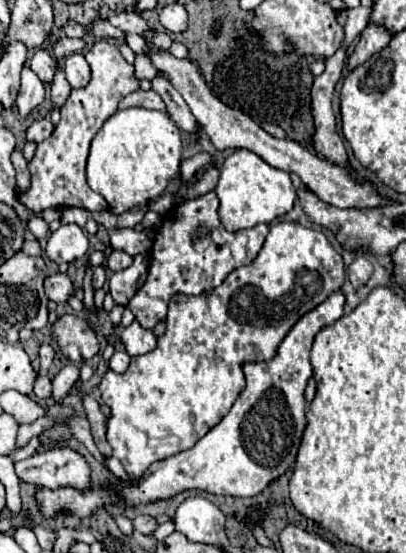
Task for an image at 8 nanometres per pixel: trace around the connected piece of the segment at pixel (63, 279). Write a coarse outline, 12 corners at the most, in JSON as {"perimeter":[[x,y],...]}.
{"perimeter":[[54,274],[44,280],[46,296],[66,304],[74,296],[68,274]]}

